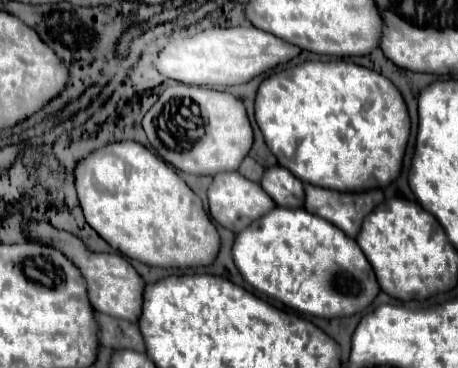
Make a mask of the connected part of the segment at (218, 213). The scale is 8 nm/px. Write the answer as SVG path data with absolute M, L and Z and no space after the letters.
M220 173L214 177L210 189L208 189L208 203L210 203L210 217L230 229L232 233L240 233L240 229L248 227L248 221L256 221L260 213L268 213L268 209L274 209L276 203L260 189L258 183L242 177L240 173Z

